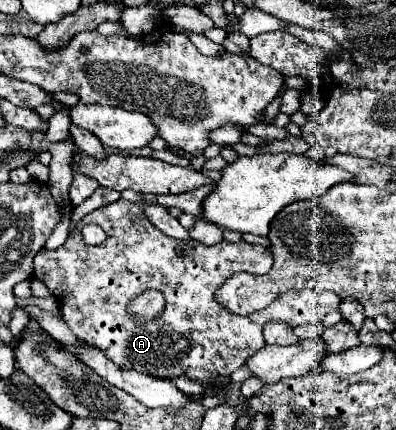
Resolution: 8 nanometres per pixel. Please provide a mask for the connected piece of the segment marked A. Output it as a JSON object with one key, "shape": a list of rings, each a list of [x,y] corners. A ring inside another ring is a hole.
{"shape":[[[119,199],[115,203],[109,203],[109,205],[103,205],[95,211],[91,211],[89,215],[85,215],[77,223],[77,227],[73,229],[69,239],[59,249],[53,249],[53,251],[43,249],[33,257],[33,275],[39,281],[43,281],[51,289],[51,293],[57,297],[57,301],[61,303],[63,321],[81,341],[85,341],[93,347],[99,347],[109,359],[113,359],[113,363],[119,363],[119,367],[135,369],[139,373],[147,373],[151,377],[163,377],[163,379],[185,375],[185,377],[189,377],[193,381],[201,381],[201,383],[213,383],[219,377],[231,375],[255,351],[259,351],[263,347],[263,325],[265,323],[281,321],[289,327],[307,325],[307,323],[321,323],[327,313],[331,313],[339,307],[341,299],[335,293],[313,291],[313,289],[287,291],[287,293],[279,295],[263,311],[251,313],[247,317],[235,315],[215,301],[217,289],[231,275],[235,275],[239,271],[265,275],[265,273],[269,273],[271,267],[273,267],[273,257],[271,257],[269,247],[251,245],[247,241],[229,243],[225,239],[217,245],[211,245],[211,247],[203,245],[199,241],[193,241],[193,239],[177,241],[177,239],[161,233],[145,217],[139,203],[131,203],[125,199]],[[87,223],[97,223],[107,233],[107,241],[97,245],[97,247],[85,245],[85,241],[81,237],[81,229]],[[177,245],[185,249],[185,257],[179,257],[175,253]],[[147,289],[161,291],[165,295],[165,301],[167,301],[165,313],[157,319],[157,323],[139,323],[135,317],[131,317],[127,313],[129,301]]]}

